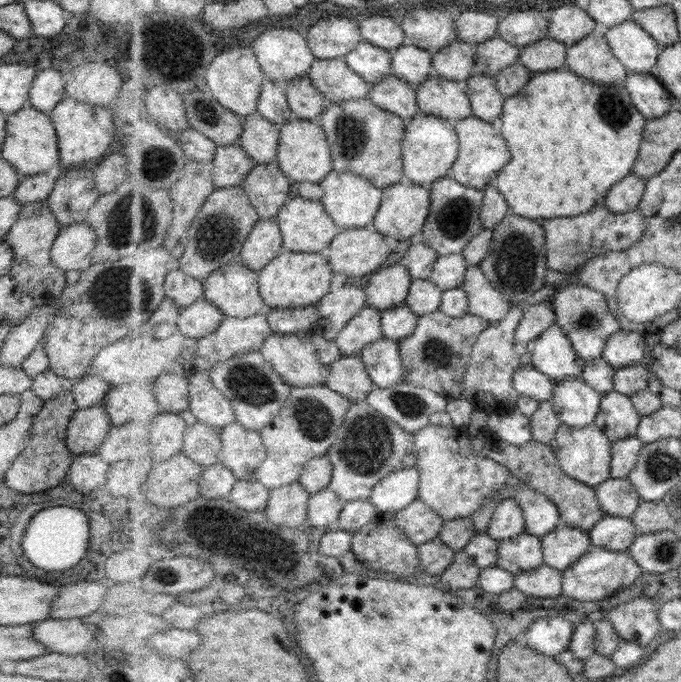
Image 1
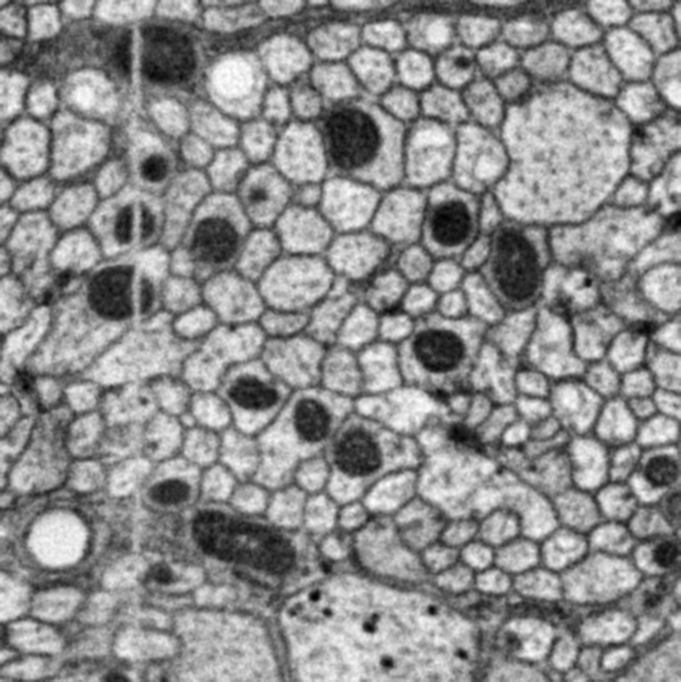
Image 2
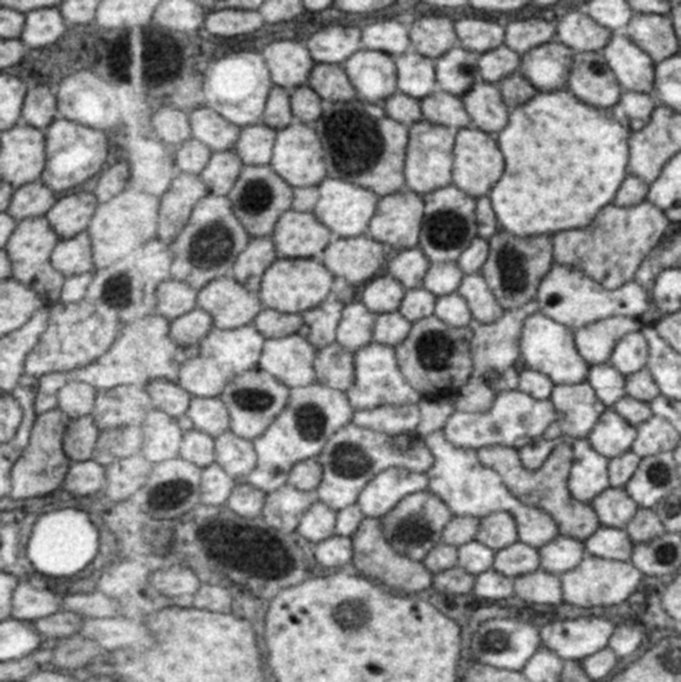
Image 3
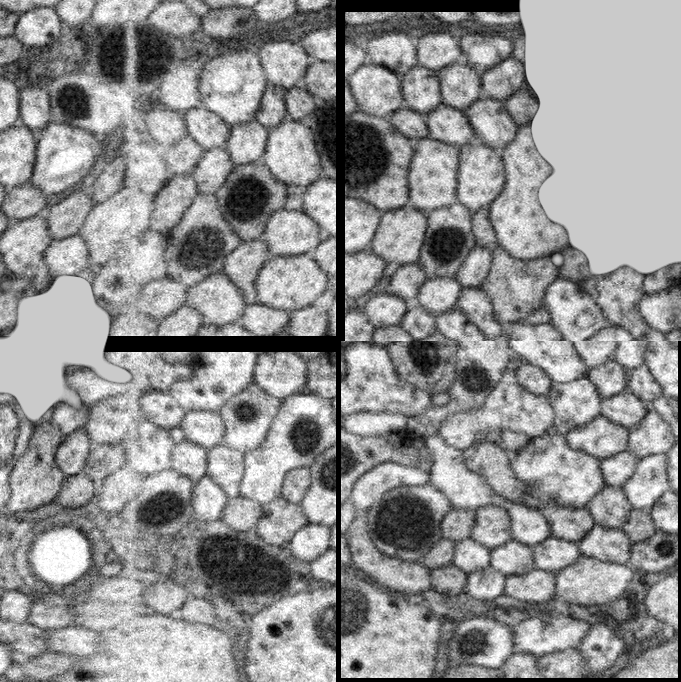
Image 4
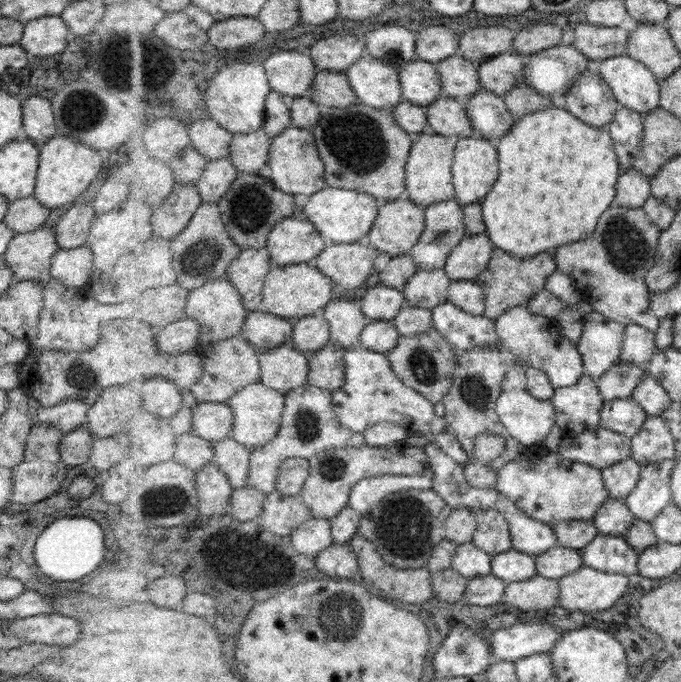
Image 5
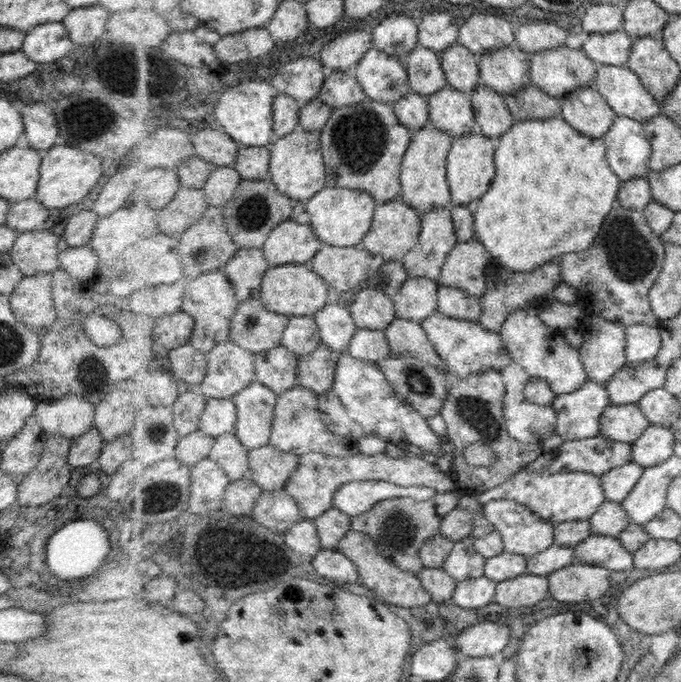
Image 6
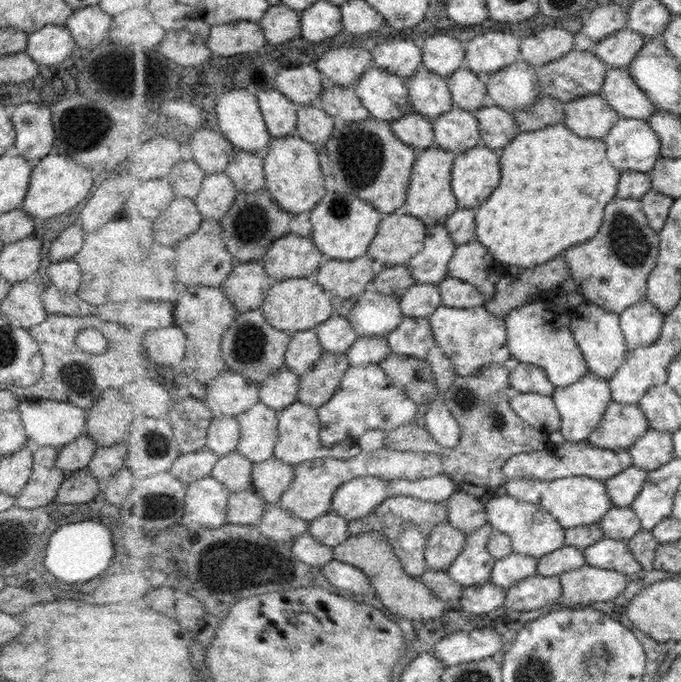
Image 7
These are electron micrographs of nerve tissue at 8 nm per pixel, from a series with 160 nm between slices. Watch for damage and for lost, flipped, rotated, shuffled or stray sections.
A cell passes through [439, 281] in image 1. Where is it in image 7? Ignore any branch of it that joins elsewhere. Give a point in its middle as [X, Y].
[422, 300]

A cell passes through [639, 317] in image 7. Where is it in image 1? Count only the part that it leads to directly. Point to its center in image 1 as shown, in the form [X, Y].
[627, 347]

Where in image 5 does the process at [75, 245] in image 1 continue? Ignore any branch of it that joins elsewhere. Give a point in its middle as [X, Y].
[73, 268]

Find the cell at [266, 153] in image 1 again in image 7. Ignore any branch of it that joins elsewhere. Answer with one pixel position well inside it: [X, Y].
[247, 172]

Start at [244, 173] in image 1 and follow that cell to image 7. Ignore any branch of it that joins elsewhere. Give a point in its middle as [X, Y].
[215, 199]

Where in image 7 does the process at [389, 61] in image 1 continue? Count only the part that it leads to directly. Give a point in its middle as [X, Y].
[386, 97]

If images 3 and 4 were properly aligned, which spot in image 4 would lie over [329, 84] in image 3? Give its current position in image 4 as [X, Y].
[324, 79]

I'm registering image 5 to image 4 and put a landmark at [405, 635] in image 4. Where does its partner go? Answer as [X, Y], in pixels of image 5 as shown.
[408, 640]

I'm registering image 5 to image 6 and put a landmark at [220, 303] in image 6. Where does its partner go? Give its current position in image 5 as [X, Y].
[219, 311]

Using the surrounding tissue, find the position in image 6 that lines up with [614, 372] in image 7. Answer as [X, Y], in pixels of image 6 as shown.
[614, 378]

